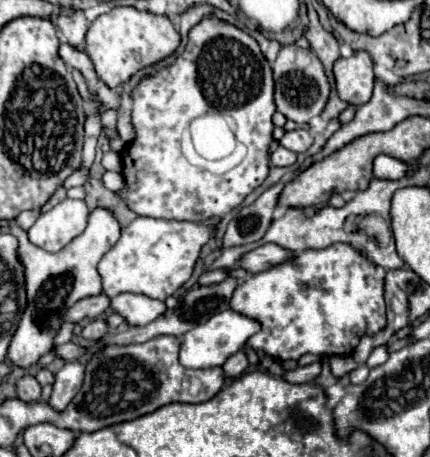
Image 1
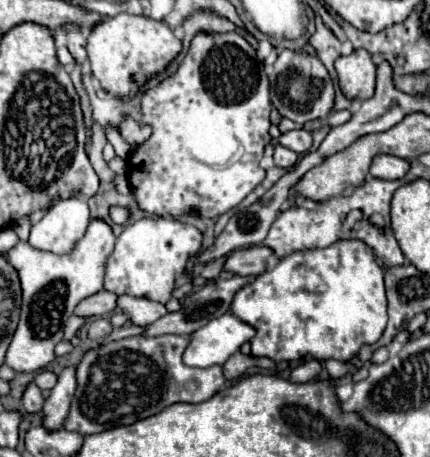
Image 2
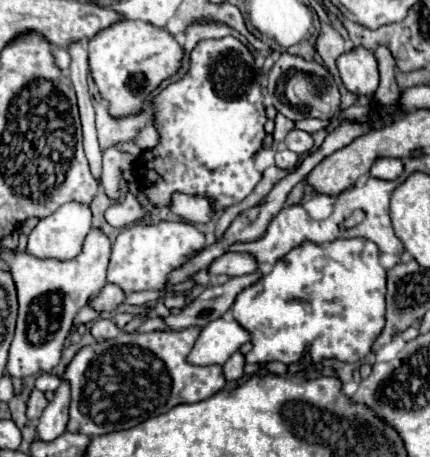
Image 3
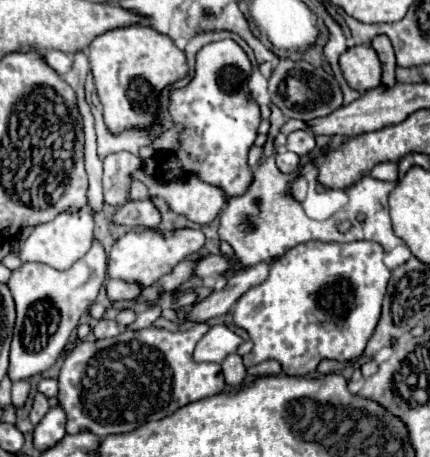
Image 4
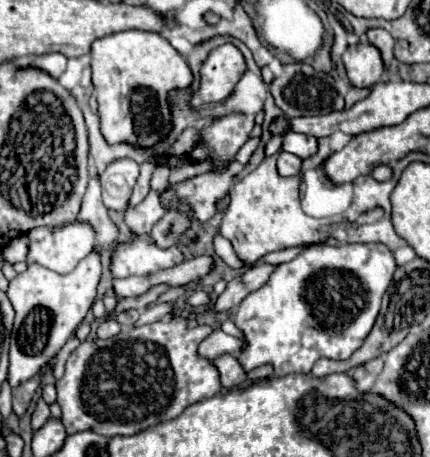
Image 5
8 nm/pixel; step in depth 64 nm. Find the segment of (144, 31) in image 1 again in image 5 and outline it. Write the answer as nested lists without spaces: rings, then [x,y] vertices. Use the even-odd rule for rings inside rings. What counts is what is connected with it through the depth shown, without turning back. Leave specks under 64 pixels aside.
[[[126,30],[104,36],[92,44],[92,82],[98,98],[100,132],[108,144],[132,144],[150,150],[172,132],[168,94],[192,84],[184,58],[160,34]]]

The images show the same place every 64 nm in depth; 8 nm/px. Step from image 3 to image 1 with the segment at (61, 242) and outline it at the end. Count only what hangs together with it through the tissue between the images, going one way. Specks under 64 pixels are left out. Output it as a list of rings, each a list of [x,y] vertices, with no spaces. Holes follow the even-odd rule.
[[[62,200],[50,212],[38,216],[28,230],[28,238],[34,246],[46,252],[60,252],[70,240],[80,236],[86,228],[88,206],[84,200]]]

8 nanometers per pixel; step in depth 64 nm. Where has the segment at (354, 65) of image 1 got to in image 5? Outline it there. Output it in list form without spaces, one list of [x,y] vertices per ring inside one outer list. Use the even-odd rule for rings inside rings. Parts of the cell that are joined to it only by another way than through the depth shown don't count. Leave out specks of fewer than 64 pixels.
[[[370,42],[348,46],[342,60],[350,82],[356,84],[358,88],[372,88],[374,84],[380,82],[380,76],[384,72],[384,62],[380,50]]]

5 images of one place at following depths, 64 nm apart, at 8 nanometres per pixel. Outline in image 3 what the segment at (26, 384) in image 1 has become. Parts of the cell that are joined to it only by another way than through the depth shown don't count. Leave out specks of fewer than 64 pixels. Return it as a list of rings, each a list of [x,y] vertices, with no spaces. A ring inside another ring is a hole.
[[[32,390],[32,394],[30,394],[30,400],[28,400],[28,410],[26,410],[26,416],[30,418],[30,420],[38,420],[40,418],[40,414],[44,412],[44,408],[48,406],[48,400],[46,400],[46,396],[40,392],[40,390]]]

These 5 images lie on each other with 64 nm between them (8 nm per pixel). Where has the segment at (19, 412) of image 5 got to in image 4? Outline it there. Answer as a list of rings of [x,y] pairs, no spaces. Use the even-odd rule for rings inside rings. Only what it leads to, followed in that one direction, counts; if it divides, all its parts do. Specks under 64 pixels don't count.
[[[14,382],[12,384],[12,404],[14,408],[22,408],[30,394],[30,382]]]

